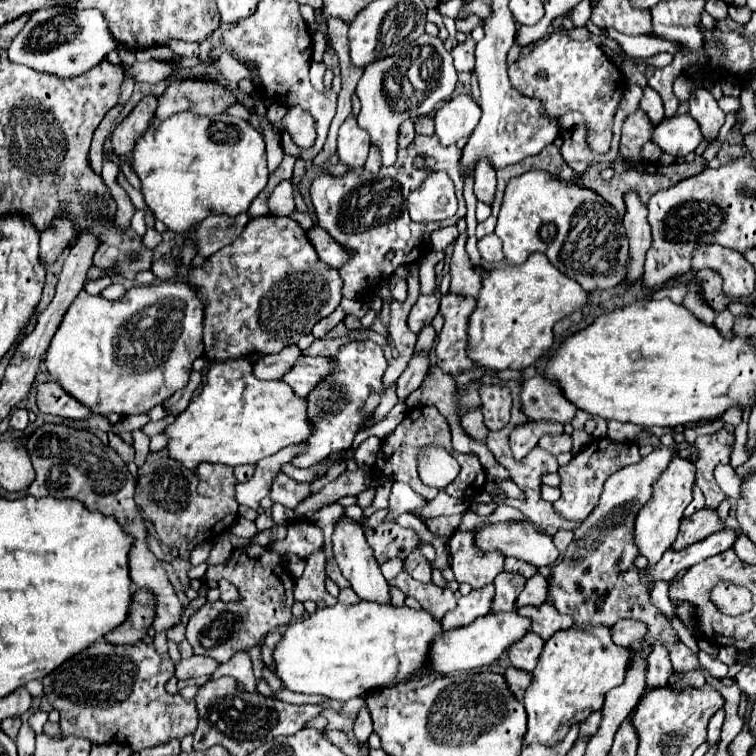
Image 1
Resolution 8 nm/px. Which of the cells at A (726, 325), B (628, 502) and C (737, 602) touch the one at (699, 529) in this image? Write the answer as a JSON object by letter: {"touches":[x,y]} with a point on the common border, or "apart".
{"A":"apart","B":"apart","C":"apart"}

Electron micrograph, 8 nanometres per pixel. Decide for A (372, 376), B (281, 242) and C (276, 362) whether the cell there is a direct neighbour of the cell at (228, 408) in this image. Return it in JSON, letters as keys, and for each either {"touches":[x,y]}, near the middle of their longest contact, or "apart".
{"A":{"touches":[310,418]},"B":{"touches":[217,363]},"C":{"touches":[259,377]}}

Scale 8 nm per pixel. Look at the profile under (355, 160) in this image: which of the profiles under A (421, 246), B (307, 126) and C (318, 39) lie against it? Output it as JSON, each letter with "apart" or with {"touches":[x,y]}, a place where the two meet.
{"A":{"touches":[356,170]},"B":"apart","C":"apart"}

